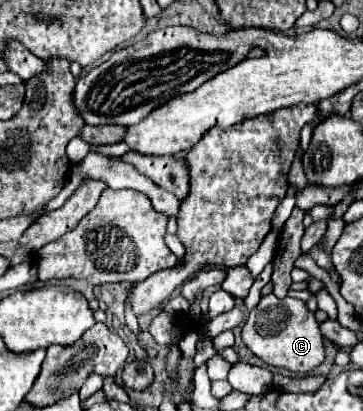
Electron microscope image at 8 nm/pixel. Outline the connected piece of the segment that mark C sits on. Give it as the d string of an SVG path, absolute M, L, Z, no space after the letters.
M274 294L262 296L260 304L250 310L242 328L242 342L266 364L286 368L290 372L308 374L324 360L324 338L318 330L314 314L306 310L306 304L296 298L276 298Z

